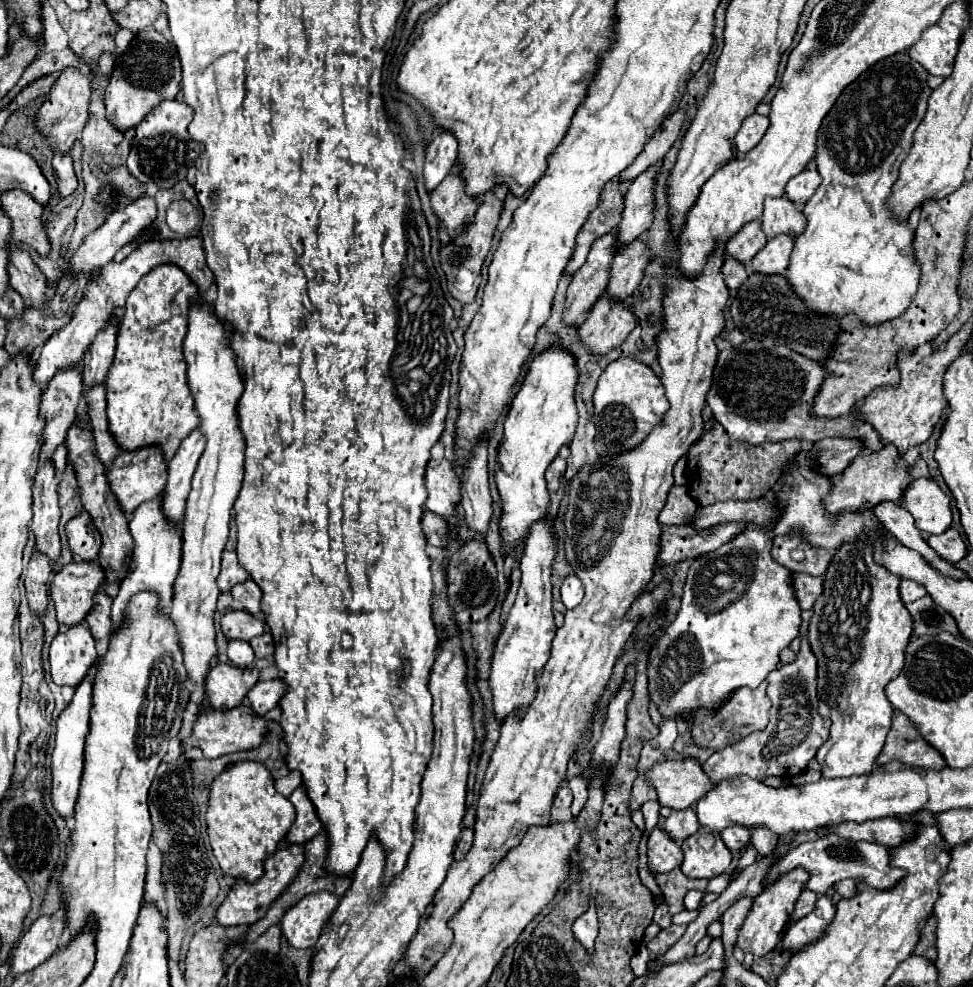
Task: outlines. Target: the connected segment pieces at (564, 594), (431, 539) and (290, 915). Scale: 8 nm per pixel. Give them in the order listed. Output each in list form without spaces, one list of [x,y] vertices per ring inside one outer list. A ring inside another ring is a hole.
[[[569,574],[565,580],[563,580],[563,586],[561,586],[561,600],[565,604],[565,608],[575,608],[577,604],[581,604],[583,600],[583,582]]]
[[[423,512],[421,518],[421,526],[423,526],[423,534],[427,544],[443,548],[445,546],[445,536],[447,536],[447,524],[441,516],[437,516],[435,512]]]
[[[319,892],[315,896],[305,896],[295,908],[289,908],[281,920],[281,930],[289,944],[295,948],[313,948],[339,900],[341,898],[333,892]]]

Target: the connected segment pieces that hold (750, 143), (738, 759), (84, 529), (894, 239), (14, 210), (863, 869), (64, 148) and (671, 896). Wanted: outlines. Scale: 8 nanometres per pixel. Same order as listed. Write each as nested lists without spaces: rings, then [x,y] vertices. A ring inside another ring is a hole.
[[[753,114],[753,116],[747,116],[743,120],[743,126],[741,130],[737,132],[735,136],[735,146],[737,146],[737,154],[745,154],[749,152],[751,148],[755,148],[759,144],[759,140],[763,138],[765,130],[769,128],[769,118],[767,116],[761,116],[761,114]]]
[[[807,636],[801,638],[795,662],[775,668],[767,676],[767,684],[767,696],[773,702],[767,728],[749,734],[733,746],[717,750],[703,764],[703,770],[715,784],[741,774],[757,780],[765,780],[769,776],[795,776],[807,768],[819,746],[829,738],[829,720],[823,720],[817,712],[817,660]]]
[[[81,512],[79,516],[75,516],[75,520],[69,520],[65,524],[65,532],[73,554],[77,554],[83,560],[97,560],[101,536],[95,528],[95,522],[91,522],[89,512]]]
[[[899,52],[873,64],[841,92],[817,134],[815,160],[823,182],[803,208],[807,216],[805,232],[795,240],[787,234],[769,238],[765,248],[751,262],[751,268],[761,274],[783,274],[787,270],[785,278],[797,296],[815,312],[837,318],[855,312],[865,324],[879,324],[901,316],[915,298],[921,278],[921,264],[915,256],[915,228],[909,226],[909,220],[899,220],[889,212],[887,200],[895,178],[899,178],[899,164],[911,150],[913,132],[923,122],[927,110],[927,100],[931,96],[927,76],[929,72],[919,62],[913,62],[907,52]]]
[[[9,190],[1,194],[1,208],[13,222],[13,238],[47,258],[51,252],[51,242],[43,222],[43,206],[21,190]]]
[[[825,836],[815,842],[805,842],[799,846],[793,846],[785,856],[781,856],[767,872],[763,884],[773,884],[779,876],[785,872],[791,872],[795,868],[805,868],[809,872],[809,880],[805,888],[813,890],[817,896],[823,896],[835,882],[843,878],[863,878],[873,888],[891,888],[897,880],[903,878],[905,870],[893,868],[889,864],[889,850],[881,844],[873,842],[851,842],[839,836]]]
[[[67,68],[65,72],[61,72],[61,76],[53,84],[45,104],[37,112],[37,128],[41,128],[49,136],[49,142],[51,142],[51,146],[57,152],[69,152],[71,146],[75,144],[75,140],[79,138],[81,130],[87,124],[91,90],[93,90],[93,78],[95,78],[95,74],[91,70]]]
[[[675,868],[669,874],[655,874],[655,880],[659,884],[659,888],[663,890],[665,900],[669,902],[669,912],[677,914],[683,910],[683,898],[687,894],[687,890],[697,888],[701,892],[705,892],[707,888],[707,880],[691,880],[687,876],[683,876],[683,872],[679,868]]]

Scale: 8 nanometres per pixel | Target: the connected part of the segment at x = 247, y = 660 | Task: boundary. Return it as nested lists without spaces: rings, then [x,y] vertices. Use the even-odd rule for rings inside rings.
[[[231,640],[229,648],[227,648],[227,656],[239,668],[247,668],[255,660],[255,654],[251,652],[249,642],[243,642],[243,640]]]

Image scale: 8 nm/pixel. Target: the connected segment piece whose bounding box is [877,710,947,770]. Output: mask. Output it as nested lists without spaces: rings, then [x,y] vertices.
[[[899,710],[893,712],[891,732],[877,758],[879,764],[889,764],[891,760],[899,760],[907,766],[929,770],[947,768],[941,752],[931,748],[931,744],[927,744],[923,736],[919,736],[919,730],[915,730],[911,720],[907,720],[907,716],[903,716],[903,712]]]

